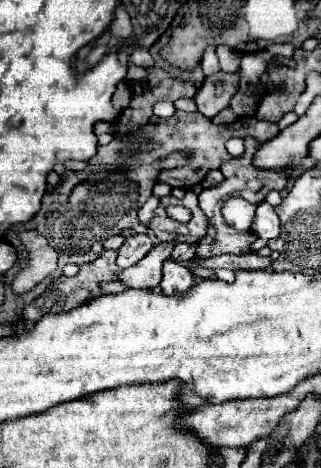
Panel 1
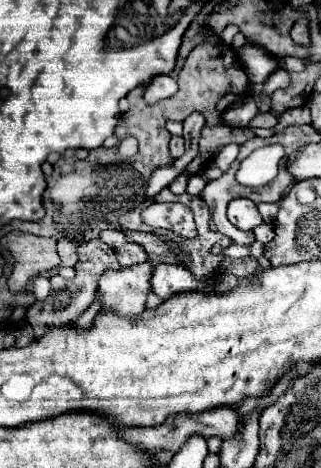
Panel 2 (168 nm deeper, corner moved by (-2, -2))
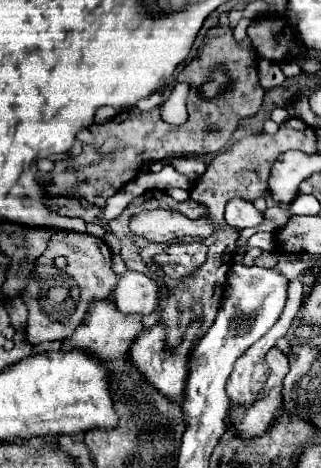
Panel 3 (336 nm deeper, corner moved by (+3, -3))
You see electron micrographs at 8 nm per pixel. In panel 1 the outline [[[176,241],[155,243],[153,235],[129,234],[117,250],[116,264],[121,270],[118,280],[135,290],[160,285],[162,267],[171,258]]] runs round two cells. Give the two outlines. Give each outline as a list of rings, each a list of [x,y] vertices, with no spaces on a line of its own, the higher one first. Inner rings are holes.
[[[149,232],[126,235],[123,245],[117,250],[116,264],[120,269],[127,269],[139,263],[139,260],[149,253],[154,244],[155,239]]]
[[[176,241],[155,243],[139,263],[122,269],[118,280],[135,290],[150,289],[160,285],[162,267],[171,258]]]

